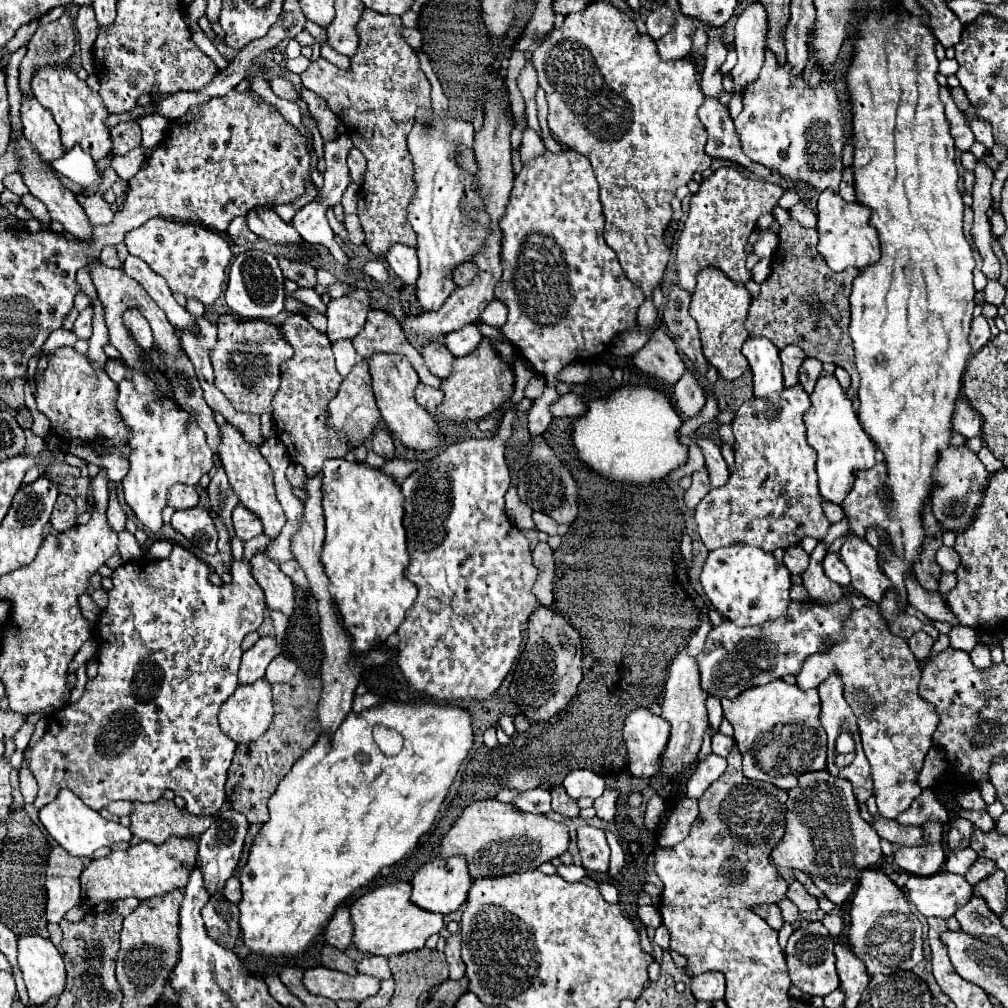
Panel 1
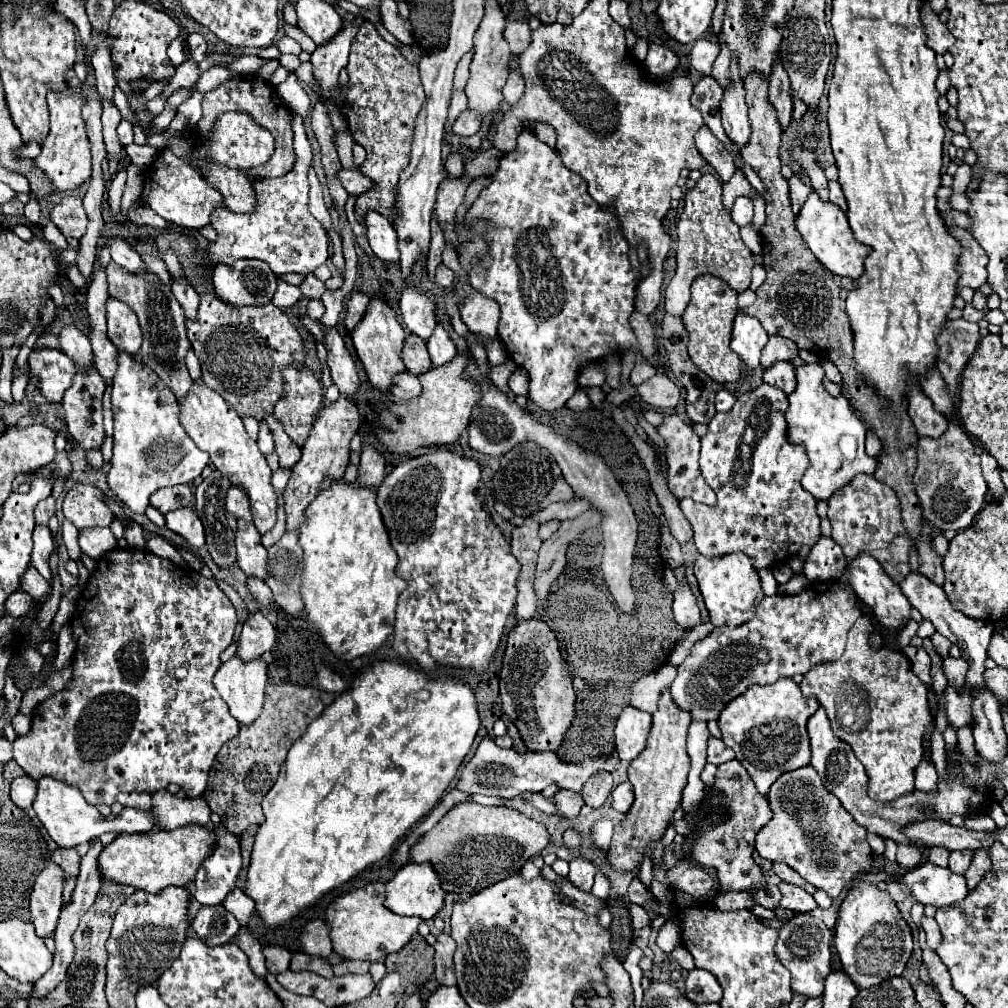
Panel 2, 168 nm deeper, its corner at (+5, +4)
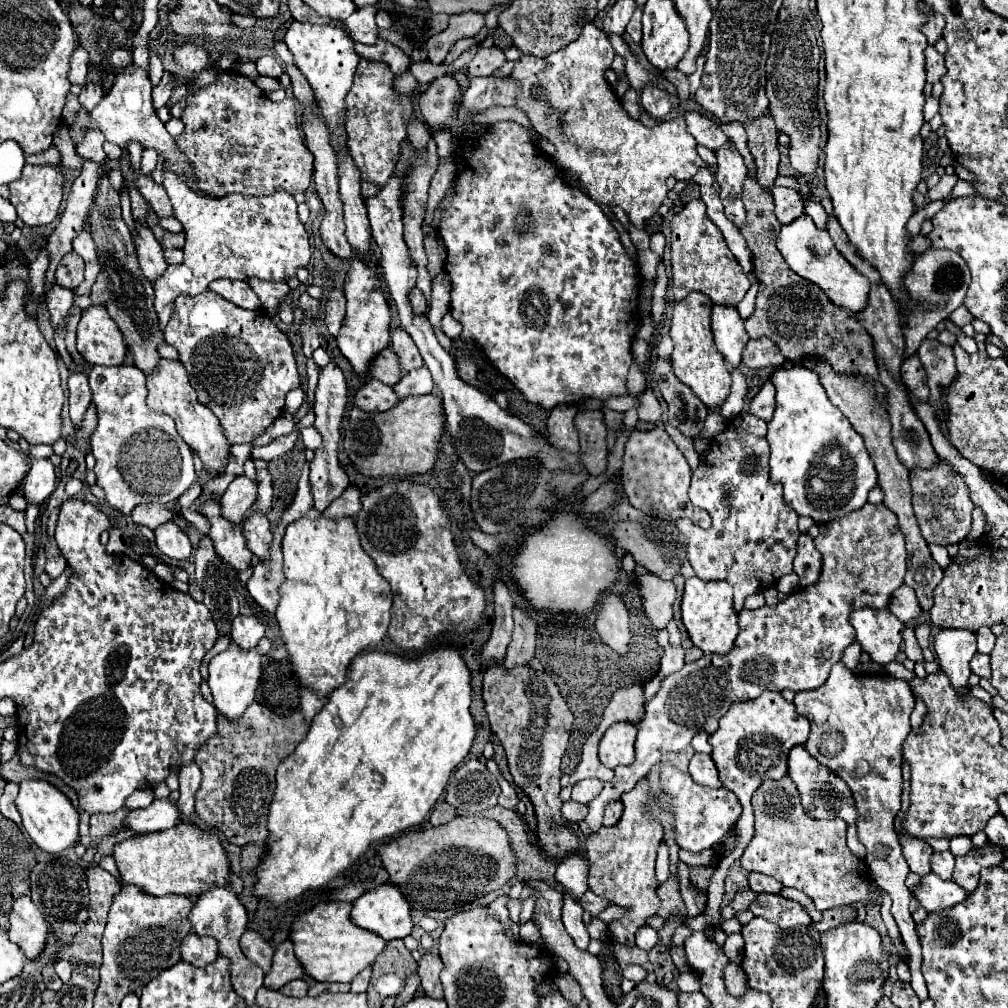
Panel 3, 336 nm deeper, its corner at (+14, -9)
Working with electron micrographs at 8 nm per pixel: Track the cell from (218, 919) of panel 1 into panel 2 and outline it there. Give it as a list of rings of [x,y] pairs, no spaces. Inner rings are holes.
[[[223,905],[199,907],[197,915],[191,921],[191,927],[207,945],[225,945],[239,931],[235,915],[225,911]]]

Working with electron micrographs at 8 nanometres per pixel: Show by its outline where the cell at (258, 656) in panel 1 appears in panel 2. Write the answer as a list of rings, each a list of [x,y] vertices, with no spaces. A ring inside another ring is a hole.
[[[261,611],[251,613],[239,637],[237,657],[245,663],[259,659],[265,651],[273,649],[275,641],[277,641],[277,633],[275,627],[267,621],[267,617]]]

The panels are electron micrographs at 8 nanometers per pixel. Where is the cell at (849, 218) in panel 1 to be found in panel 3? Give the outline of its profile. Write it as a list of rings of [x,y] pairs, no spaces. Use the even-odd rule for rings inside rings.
[[[802,214],[792,224],[782,226],[776,236],[776,248],[788,262],[790,270],[810,280],[812,284],[820,286],[820,290],[824,290],[826,296],[832,300],[832,304],[838,304],[838,308],[848,308],[850,312],[856,312],[856,314],[866,308],[868,292],[870,292],[868,278],[864,278],[852,268],[852,264],[834,248],[830,234],[826,230],[816,228],[810,216]]]

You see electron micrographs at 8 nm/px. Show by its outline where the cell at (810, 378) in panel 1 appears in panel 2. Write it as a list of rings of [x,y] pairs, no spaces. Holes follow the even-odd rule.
[[[775,363],[771,369],[765,371],[763,381],[771,383],[771,385],[783,389],[787,395],[791,395],[795,391],[795,387],[797,387],[795,367],[791,363]]]

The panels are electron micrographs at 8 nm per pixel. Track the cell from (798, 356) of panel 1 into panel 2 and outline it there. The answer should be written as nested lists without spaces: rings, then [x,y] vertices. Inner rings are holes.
[[[773,335],[773,337],[769,337],[769,343],[767,343],[765,349],[763,349],[761,367],[763,367],[763,369],[769,369],[769,367],[775,365],[777,361],[793,361],[793,359],[797,357],[797,353],[799,353],[797,343],[793,343],[793,341],[787,339],[787,337]]]

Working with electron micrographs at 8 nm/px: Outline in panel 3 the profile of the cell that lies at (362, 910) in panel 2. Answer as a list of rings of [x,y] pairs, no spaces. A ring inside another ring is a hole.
[[[322,902],[300,914],[292,924],[290,940],[294,954],[304,972],[316,982],[352,982],[360,970],[374,964],[376,956],[386,946],[386,940],[380,936],[352,924],[350,908],[350,902]]]

